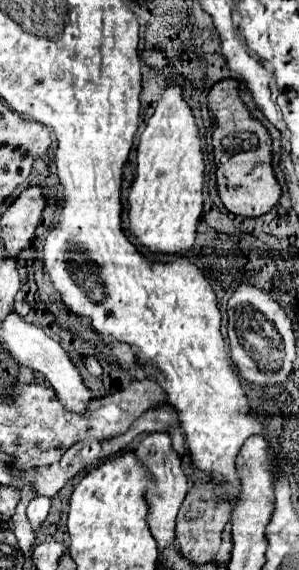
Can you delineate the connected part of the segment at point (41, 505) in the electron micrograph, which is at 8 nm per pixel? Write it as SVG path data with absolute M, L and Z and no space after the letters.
M36 497L30 501L30 507L28 507L28 519L34 533L38 533L46 515L48 515L48 509L50 509L50 499L48 497Z

